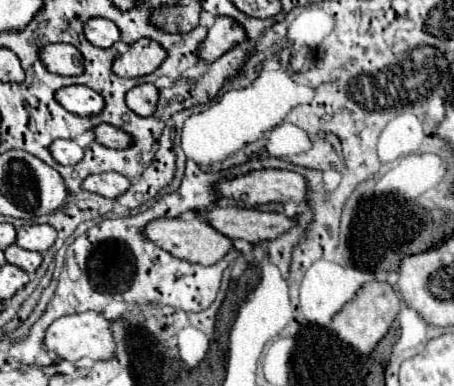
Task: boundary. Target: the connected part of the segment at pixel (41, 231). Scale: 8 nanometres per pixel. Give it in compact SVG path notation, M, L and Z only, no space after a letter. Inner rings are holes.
M24 225L18 229L16 245L28 251L44 253L56 241L56 229L50 225Z

